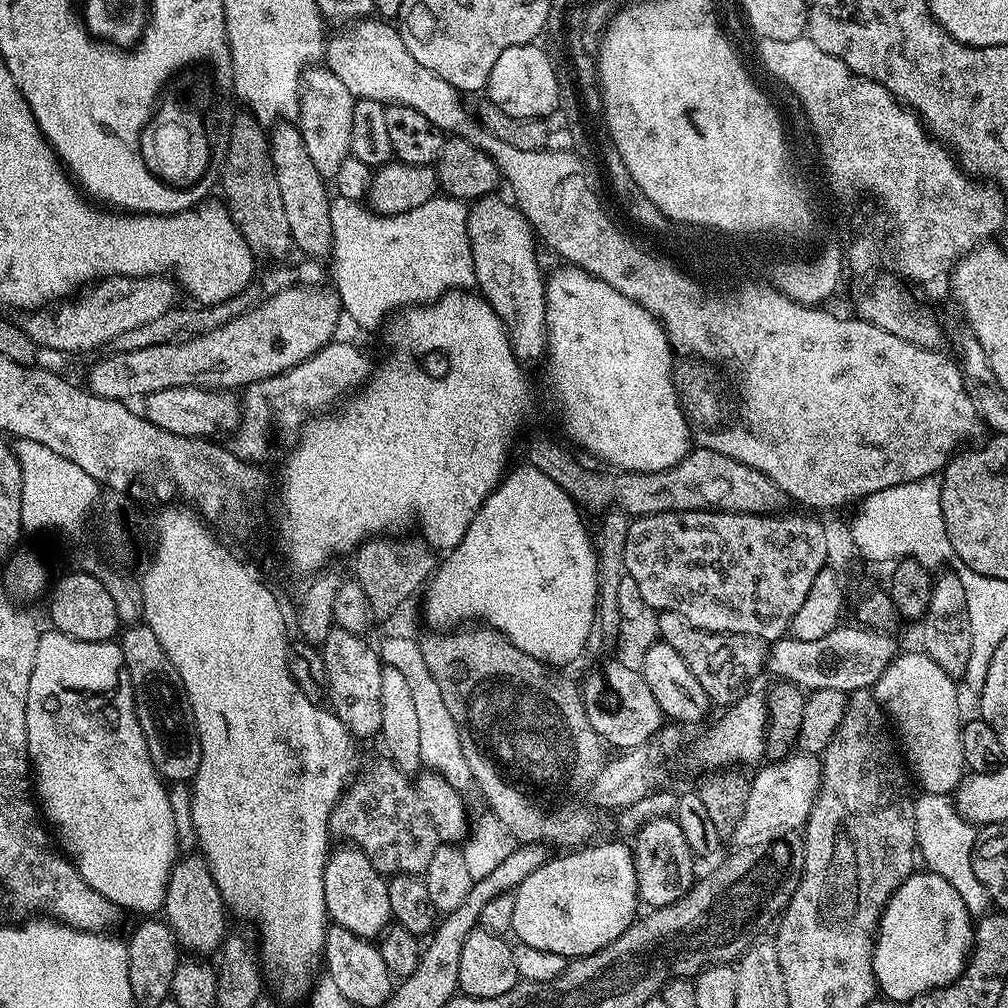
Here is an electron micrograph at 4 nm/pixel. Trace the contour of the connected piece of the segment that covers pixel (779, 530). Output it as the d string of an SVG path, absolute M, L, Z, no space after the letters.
M710 509L682 510L681 512L655 513L653 516L637 516L631 521L629 534L626 536L626 554L624 555L624 571L634 578L642 602L646 608L652 608L656 613L673 612L682 614L690 626L701 628L707 632L729 632L743 636L756 636L759 640L773 642L785 635L792 627L794 614L798 614L798 606L806 602L806 594L810 594L810 586L814 578L829 563L828 532L815 520L815 515L780 516L781 514L761 514L750 512L725 512Z

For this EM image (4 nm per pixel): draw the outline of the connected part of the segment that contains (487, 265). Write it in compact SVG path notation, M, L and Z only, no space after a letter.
M499 195L481 196L468 209L468 237L474 258L474 272L476 274L475 287L479 295L487 300L489 306L498 314L508 331L508 338L512 342L512 352L521 365L529 366L535 360L543 361L548 350L548 323L546 322L546 276L540 273L540 260L536 257L538 237L528 225L528 220L515 203L507 199L499 200Z

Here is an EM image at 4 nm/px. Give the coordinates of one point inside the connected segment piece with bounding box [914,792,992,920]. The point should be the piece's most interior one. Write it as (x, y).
(945, 841)

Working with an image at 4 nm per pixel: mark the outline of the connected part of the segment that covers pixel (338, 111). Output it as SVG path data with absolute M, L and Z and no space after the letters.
M309 66L304 70L304 79L300 85L300 114L298 127L306 154L314 162L318 174L325 178L335 178L338 166L351 153L350 129L354 123L356 97L346 90L346 85L328 69L327 66Z

